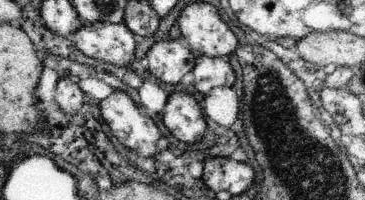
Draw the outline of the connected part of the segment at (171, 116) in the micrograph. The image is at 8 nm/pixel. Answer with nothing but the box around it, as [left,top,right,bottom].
[161,92,207,144]

